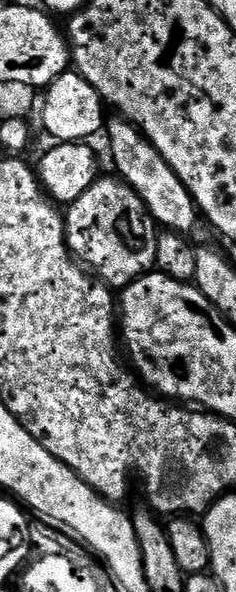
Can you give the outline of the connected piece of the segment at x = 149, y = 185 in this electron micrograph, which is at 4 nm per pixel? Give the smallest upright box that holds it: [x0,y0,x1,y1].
[106,116,197,235]

